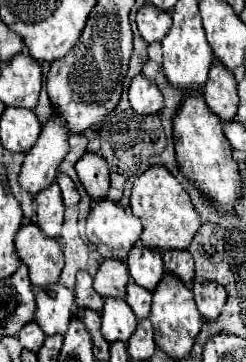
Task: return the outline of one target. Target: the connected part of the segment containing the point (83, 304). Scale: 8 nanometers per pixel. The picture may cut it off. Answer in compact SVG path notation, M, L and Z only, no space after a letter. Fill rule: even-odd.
M87 272L77 274L77 284L75 284L75 304L77 308L89 308L101 314L103 308L103 298L93 292L93 278Z

